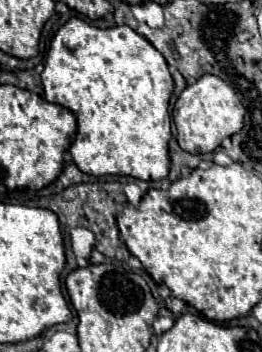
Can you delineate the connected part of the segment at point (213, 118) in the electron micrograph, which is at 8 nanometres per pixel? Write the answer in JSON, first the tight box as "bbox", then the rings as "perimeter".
{"bbox":[172,75,244,155],"perimeter":[[[202,75],[196,83],[188,85],[180,93],[172,117],[178,131],[176,133],[178,145],[188,153],[200,155],[200,153],[212,153],[216,147],[220,147],[222,139],[232,137],[242,129],[244,107],[236,91],[226,81],[222,81],[216,75]]]}

